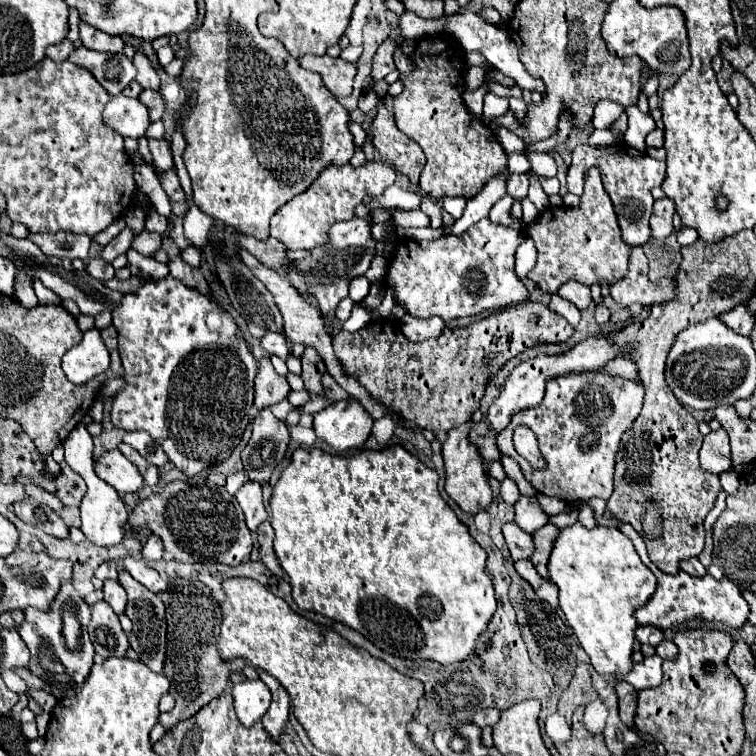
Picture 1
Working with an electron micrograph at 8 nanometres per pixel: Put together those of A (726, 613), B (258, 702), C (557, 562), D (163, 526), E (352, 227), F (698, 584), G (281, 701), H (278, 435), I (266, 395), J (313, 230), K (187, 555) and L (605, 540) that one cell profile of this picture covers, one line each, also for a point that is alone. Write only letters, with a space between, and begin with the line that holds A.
A F
B
C L
D K
E
G
H
I
J

